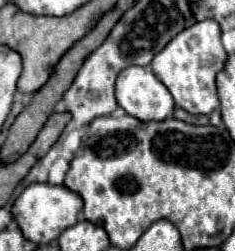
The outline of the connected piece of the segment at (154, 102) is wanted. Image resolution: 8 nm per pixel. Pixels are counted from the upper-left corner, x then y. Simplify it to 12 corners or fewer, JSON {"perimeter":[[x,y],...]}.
{"perimeter":[[127,66],[117,104],[149,122],[173,114],[173,96],[145,66]]}

